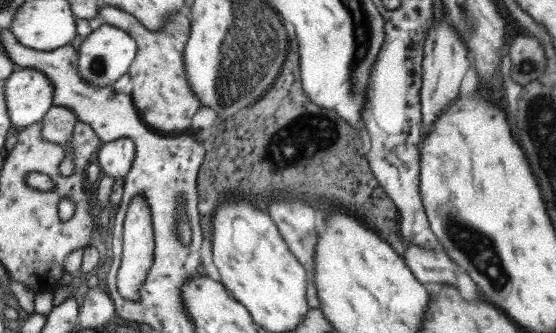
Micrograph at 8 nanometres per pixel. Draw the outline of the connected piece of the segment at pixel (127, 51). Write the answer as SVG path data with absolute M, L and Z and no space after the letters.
M103 23L91 32L81 42L78 51L78 69L80 77L91 86L112 86L123 74L127 74L131 63L134 61L137 45L127 31L117 26Z

